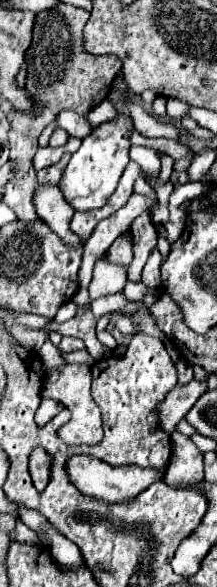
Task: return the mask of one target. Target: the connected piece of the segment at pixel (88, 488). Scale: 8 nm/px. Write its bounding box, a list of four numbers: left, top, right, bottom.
[65,455,165,503]

